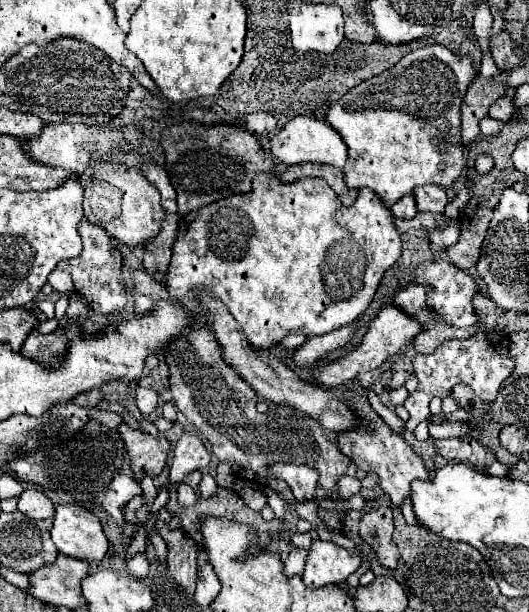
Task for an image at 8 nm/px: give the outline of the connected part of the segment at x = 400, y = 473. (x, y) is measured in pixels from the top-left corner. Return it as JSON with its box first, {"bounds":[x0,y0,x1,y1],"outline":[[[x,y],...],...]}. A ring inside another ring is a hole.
{"bounds":[339,390,431,508],"outline":[[[351,390],[345,392],[345,396],[351,400],[351,408],[357,410],[357,414],[365,420],[371,422],[371,426],[359,426],[357,430],[351,432],[341,432],[339,434],[339,450],[349,456],[349,460],[355,462],[355,466],[361,472],[377,472],[381,476],[381,486],[383,492],[391,496],[391,502],[395,508],[403,506],[403,500],[411,496],[411,482],[413,480],[431,480],[429,470],[425,468],[425,462],[413,452],[413,448],[397,436],[381,418],[379,414],[369,406],[369,402],[363,396],[353,394]]]}

